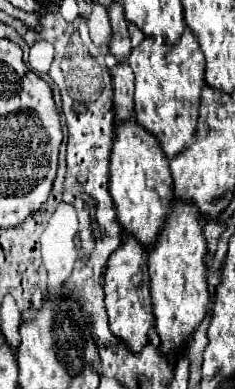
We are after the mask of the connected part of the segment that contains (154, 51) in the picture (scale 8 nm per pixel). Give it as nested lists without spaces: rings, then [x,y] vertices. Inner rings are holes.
[[[184,29],[174,45],[160,45],[156,37],[144,37],[142,43],[130,51],[128,65],[136,75],[136,121],[144,125],[146,131],[154,133],[166,157],[172,159],[192,143],[196,131],[200,89],[204,87],[204,57],[198,39],[194,39],[190,29]]]

